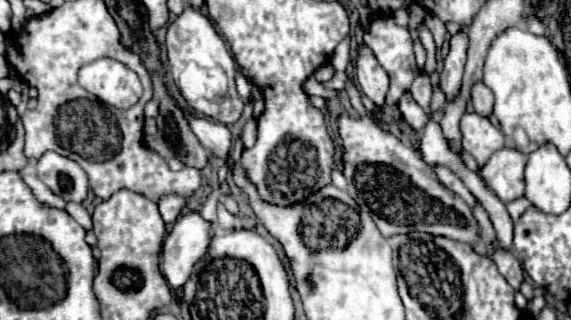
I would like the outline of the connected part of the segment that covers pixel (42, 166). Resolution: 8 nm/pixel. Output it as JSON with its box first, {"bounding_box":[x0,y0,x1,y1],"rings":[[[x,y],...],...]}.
{"bounding_box":[38,153,88,203],"rings":[[[44,153],[38,159],[38,179],[64,201],[82,203],[88,197],[88,177],[84,169],[58,153]]]}

